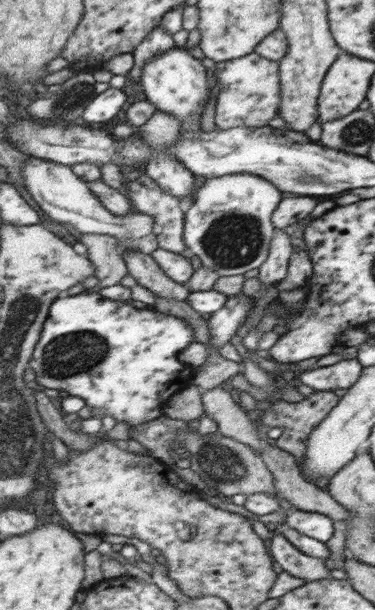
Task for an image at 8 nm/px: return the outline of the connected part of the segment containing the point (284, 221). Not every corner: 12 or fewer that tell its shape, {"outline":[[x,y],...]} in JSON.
{"outline":[[284,195],[272,213],[276,229],[310,215],[316,200]]}

